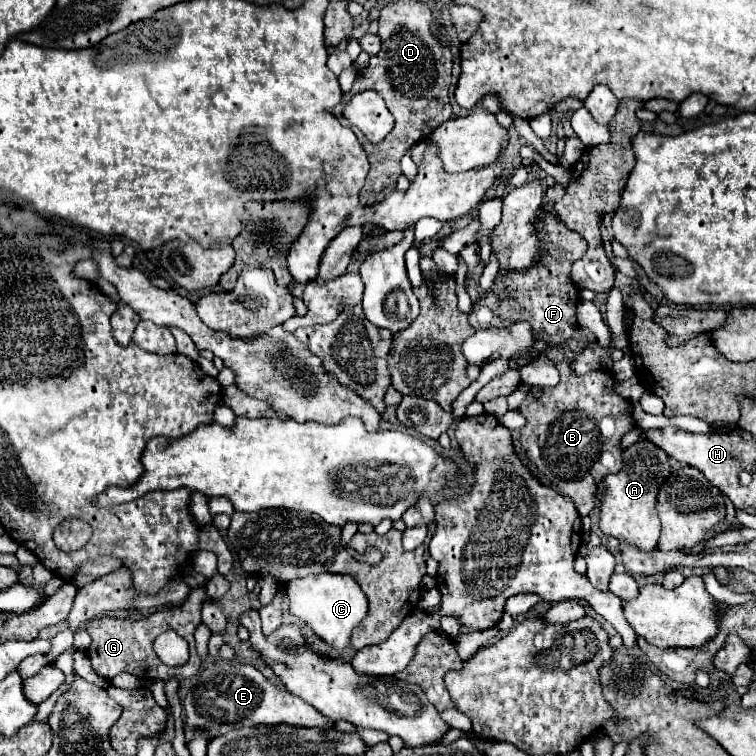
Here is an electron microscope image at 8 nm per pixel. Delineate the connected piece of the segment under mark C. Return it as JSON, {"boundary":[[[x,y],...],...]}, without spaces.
{"boundary":[[[325,572],[297,578],[287,584],[287,598],[289,612],[307,622],[317,636],[321,636],[327,644],[331,644],[337,650],[343,650],[349,644],[351,630],[367,614],[367,596],[349,574]]]}

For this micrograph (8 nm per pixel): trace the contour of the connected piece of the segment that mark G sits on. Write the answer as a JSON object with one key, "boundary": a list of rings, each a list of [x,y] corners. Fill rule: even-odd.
{"boundary":[[[198,586],[193,589],[189,594],[189,600],[187,604],[183,606],[173,606],[173,608],[161,608],[149,616],[143,616],[143,618],[137,618],[137,620],[127,620],[127,618],[117,618],[117,616],[101,616],[101,618],[93,618],[87,622],[85,630],[89,632],[91,636],[91,646],[87,648],[87,656],[93,664],[93,670],[97,674],[101,674],[103,678],[111,680],[113,676],[121,674],[121,672],[131,672],[135,676],[143,676],[143,678],[149,678],[149,680],[171,680],[171,678],[177,678],[177,680],[185,680],[185,678],[191,678],[197,674],[197,670],[200,668],[201,660],[195,647],[195,638],[193,638],[193,632],[199,623],[201,623],[201,609],[203,604],[203,598],[207,596],[204,586]],[[173,621],[182,622],[177,624],[177,632],[179,636],[183,636],[189,643],[189,660],[183,664],[183,666],[165,666],[155,650],[153,650],[153,640],[165,632],[165,630],[171,630],[171,624]]]}

